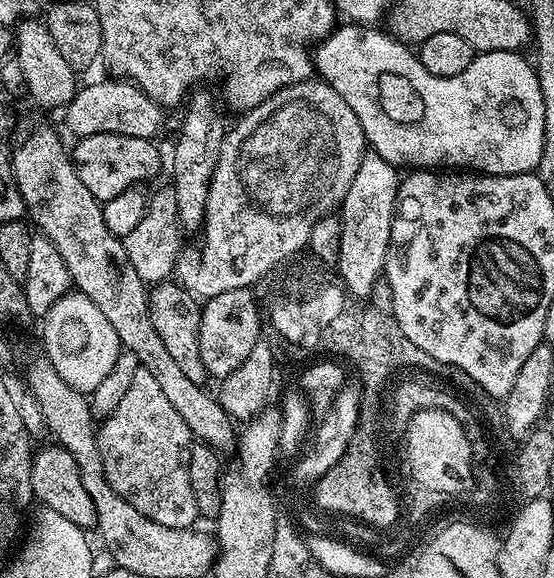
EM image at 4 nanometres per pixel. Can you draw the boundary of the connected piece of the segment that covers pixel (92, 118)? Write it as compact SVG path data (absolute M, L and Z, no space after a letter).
M105 77L99 83L79 86L73 99L66 104L66 127L74 137L116 133L128 137L153 140L154 134L162 127L163 108L154 99L145 95L135 83L121 77Z

